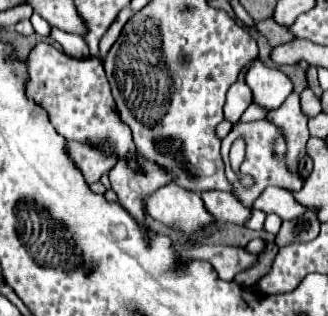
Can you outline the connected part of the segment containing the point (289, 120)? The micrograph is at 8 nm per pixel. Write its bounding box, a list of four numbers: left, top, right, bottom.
[266,93,309,171]

